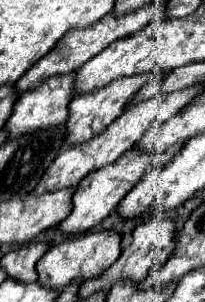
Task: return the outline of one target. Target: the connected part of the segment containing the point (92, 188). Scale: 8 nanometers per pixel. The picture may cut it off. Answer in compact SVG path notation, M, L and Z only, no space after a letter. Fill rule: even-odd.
M176 143L172 147L168 147L162 153L148 153L148 151L140 151L138 145L134 145L132 149L128 149L128 153L124 153L122 157L118 157L112 165L106 165L102 169L96 169L94 173L88 173L88 177L84 177L72 197L72 213L68 215L68 219L64 219L60 223L60 229L66 235L76 235L76 233L84 233L88 229L92 229L94 225L98 225L104 217L108 217L112 213L112 209L116 209L116 205L124 199L124 193L128 193L128 189L132 189L136 185L136 181L142 179L142 173L146 169L164 169L168 165L168 161L172 161L172 157L184 147L184 143Z

